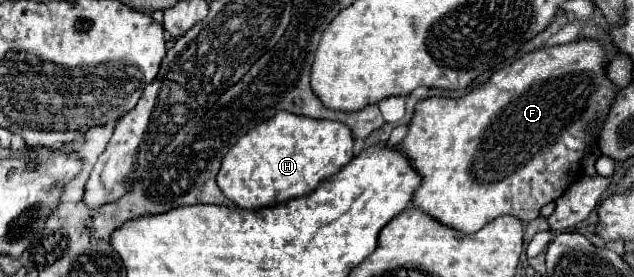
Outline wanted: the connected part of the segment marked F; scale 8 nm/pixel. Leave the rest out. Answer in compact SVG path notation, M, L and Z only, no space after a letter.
M576 40L576 42L570 42L570 44L564 44L564 46L552 46L552 48L540 48L540 50L534 50L530 54L524 54L522 58L514 60L510 66L504 66L500 70L496 70L486 84L474 88L472 92L460 96L460 98L444 98L444 96L434 96L434 98L426 98L426 100L420 100L416 104L416 110L414 110L414 116L408 124L408 134L404 136L404 140L398 144L398 150L410 160L412 168L416 168L416 172L420 174L422 182L418 186L418 190L414 192L412 196L412 204L414 208L426 212L428 216L432 216L434 220L440 220L442 224L446 224L448 228L454 228L454 230L460 230L464 234L474 234L478 232L480 228L484 228L488 222L492 222L494 218L498 216L504 216L504 214L510 214L510 216L516 216L518 220L522 222L530 222L530 220L536 220L540 216L540 210L544 204L548 202L554 202L556 198L560 198L560 194L576 180L582 176L582 156L586 152L586 142L588 142L588 128L590 124L594 124L594 136L600 134L600 128L602 128L602 122L606 120L608 116L608 108L610 104L614 102L618 90L616 86L608 80L606 76L606 70L604 70L604 50L598 42L594 40Z

